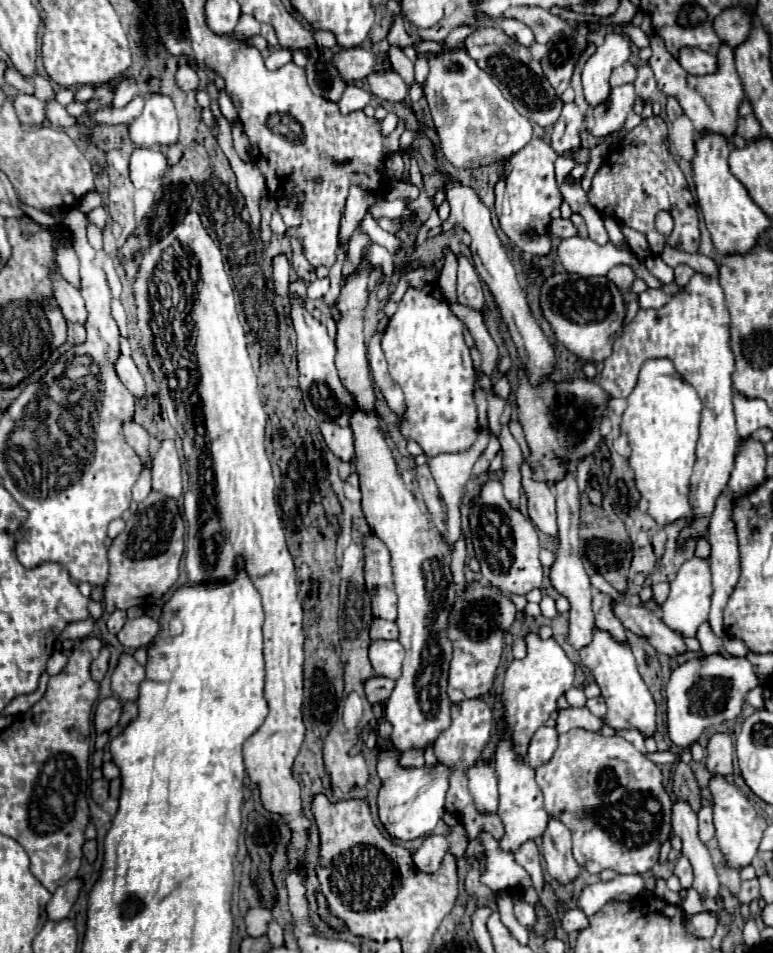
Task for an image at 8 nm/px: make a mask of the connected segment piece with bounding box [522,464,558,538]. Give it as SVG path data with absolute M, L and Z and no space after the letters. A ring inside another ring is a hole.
M528 464L522 466L522 486L528 494L528 512L536 528L552 538L558 534L556 526L556 496L544 482L532 480L532 470Z

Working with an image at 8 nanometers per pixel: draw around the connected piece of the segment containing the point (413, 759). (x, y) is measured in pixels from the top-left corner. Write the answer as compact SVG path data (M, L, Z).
M408 750L400 756L400 766L424 766L422 750Z

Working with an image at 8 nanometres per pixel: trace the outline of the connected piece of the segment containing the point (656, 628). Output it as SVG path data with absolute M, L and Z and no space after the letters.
M614 602L612 606L616 618L624 624L624 628L634 632L636 636L644 636L658 650L658 654L676 656L686 652L682 638L674 630L668 630L668 626L660 622L656 612L644 606L630 606L624 602Z

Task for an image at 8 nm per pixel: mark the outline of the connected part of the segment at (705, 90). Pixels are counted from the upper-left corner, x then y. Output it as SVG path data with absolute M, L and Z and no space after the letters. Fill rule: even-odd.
M658 36L650 38L652 58L648 60L650 68L654 70L658 88L666 96L674 96L680 106L684 108L684 114L692 120L698 134L720 134L726 140L736 134L736 118L738 118L738 106L744 100L744 88L740 82L740 76L734 66L734 50L726 44L720 46L718 52L718 72L708 76L692 76L686 74L686 70L678 64L678 60L666 50L664 42Z

